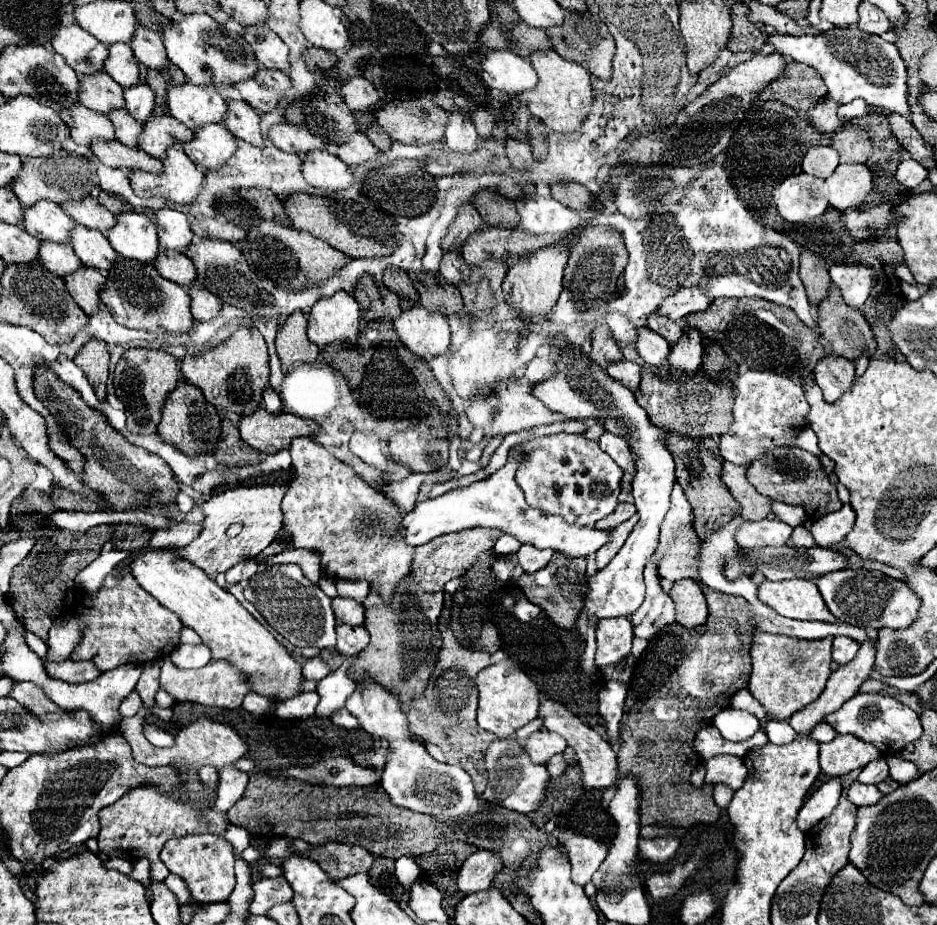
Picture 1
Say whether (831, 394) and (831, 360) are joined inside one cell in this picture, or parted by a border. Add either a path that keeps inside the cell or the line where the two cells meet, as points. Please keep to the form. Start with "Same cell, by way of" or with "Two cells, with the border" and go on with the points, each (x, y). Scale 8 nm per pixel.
Same cell, by way of (823, 365)

